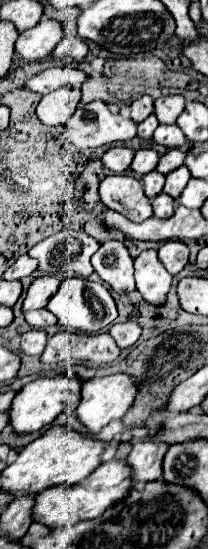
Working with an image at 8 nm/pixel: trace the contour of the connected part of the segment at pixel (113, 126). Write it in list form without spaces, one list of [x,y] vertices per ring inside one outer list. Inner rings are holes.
[[[104,102],[80,104],[66,124],[68,140],[84,148],[100,148],[114,142],[126,142],[136,136],[136,124],[130,118],[122,118],[112,112]]]

